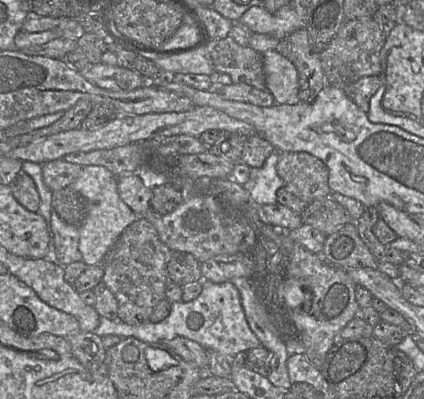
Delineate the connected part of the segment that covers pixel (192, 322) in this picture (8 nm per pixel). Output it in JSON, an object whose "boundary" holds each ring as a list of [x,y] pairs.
{"boundary":[[[202,280],[200,295],[189,302],[178,301],[171,305],[171,312],[158,323],[146,322],[131,325],[119,320],[100,317],[100,323],[94,333],[100,337],[119,335],[135,337],[145,343],[166,343],[175,337],[185,337],[199,343],[206,349],[218,351],[233,359],[236,354],[249,351],[261,345],[247,322],[238,289],[230,282],[213,283]]]}

